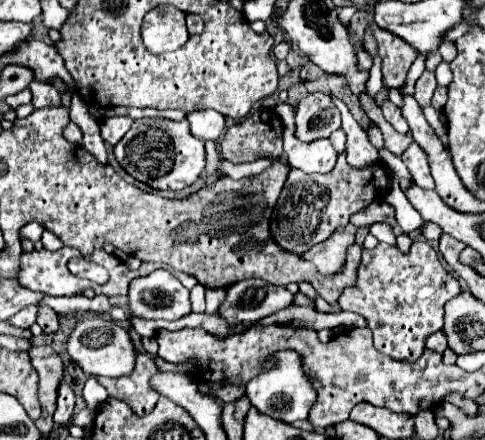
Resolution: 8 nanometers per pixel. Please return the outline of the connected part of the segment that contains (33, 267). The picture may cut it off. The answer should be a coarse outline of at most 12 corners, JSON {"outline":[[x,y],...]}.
{"outline":[[78,250],[22,252],[18,282],[50,296],[80,295],[66,266]]}

